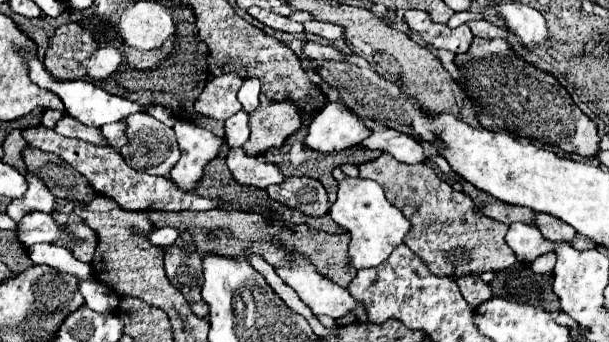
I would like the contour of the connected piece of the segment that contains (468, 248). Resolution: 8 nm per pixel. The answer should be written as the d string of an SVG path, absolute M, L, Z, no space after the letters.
M384 152L376 160L360 164L360 178L378 182L386 198L412 222L412 230L404 243L422 260L426 260L432 274L454 278L462 274L478 276L488 270L506 270L516 262L514 252L504 240L508 224L496 222L478 212L472 198L440 180L432 166L406 166L394 160L392 154Z

